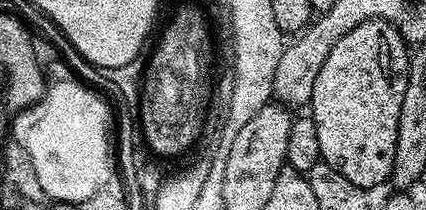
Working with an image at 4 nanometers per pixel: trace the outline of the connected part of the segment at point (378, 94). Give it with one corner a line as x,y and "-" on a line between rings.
372,20
352,27
332,47
324,67
320,67
320,75
316,75
308,113
316,123
322,160
340,171
344,179
356,183
356,187
373,191
377,185
390,181
392,159
396,159
400,107
404,104
409,74
406,38
395,25

